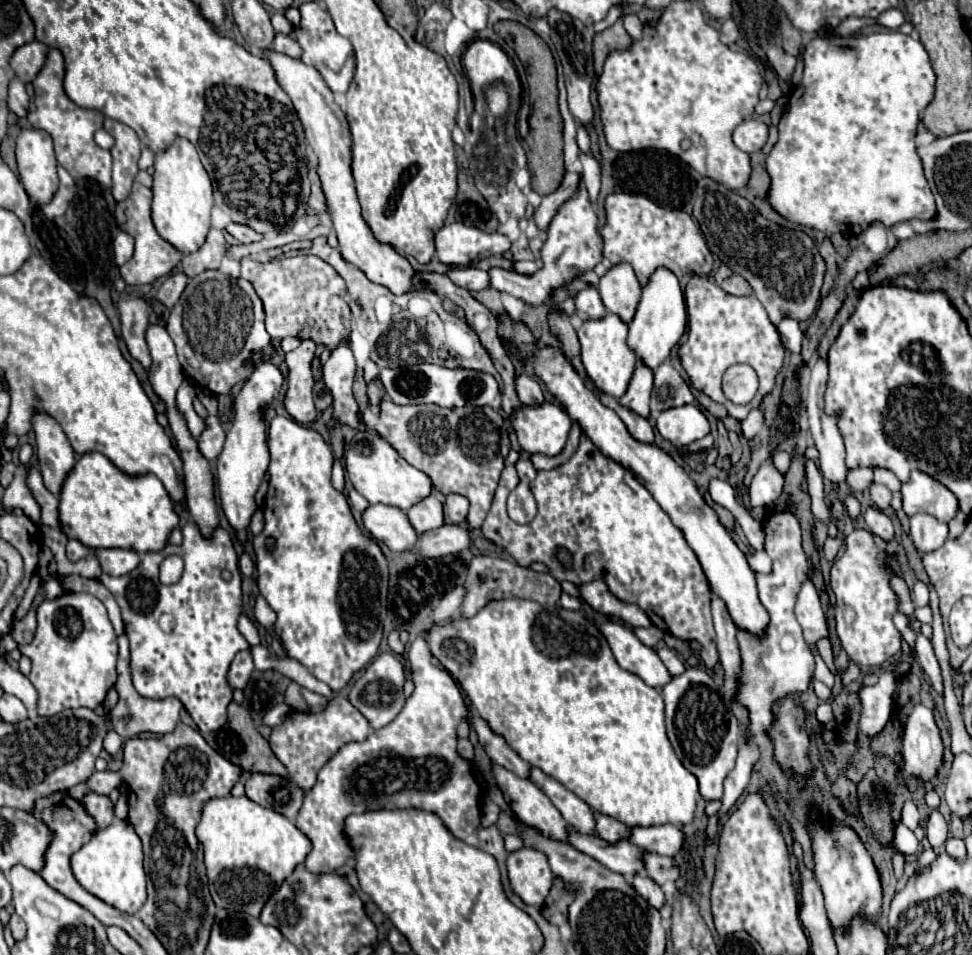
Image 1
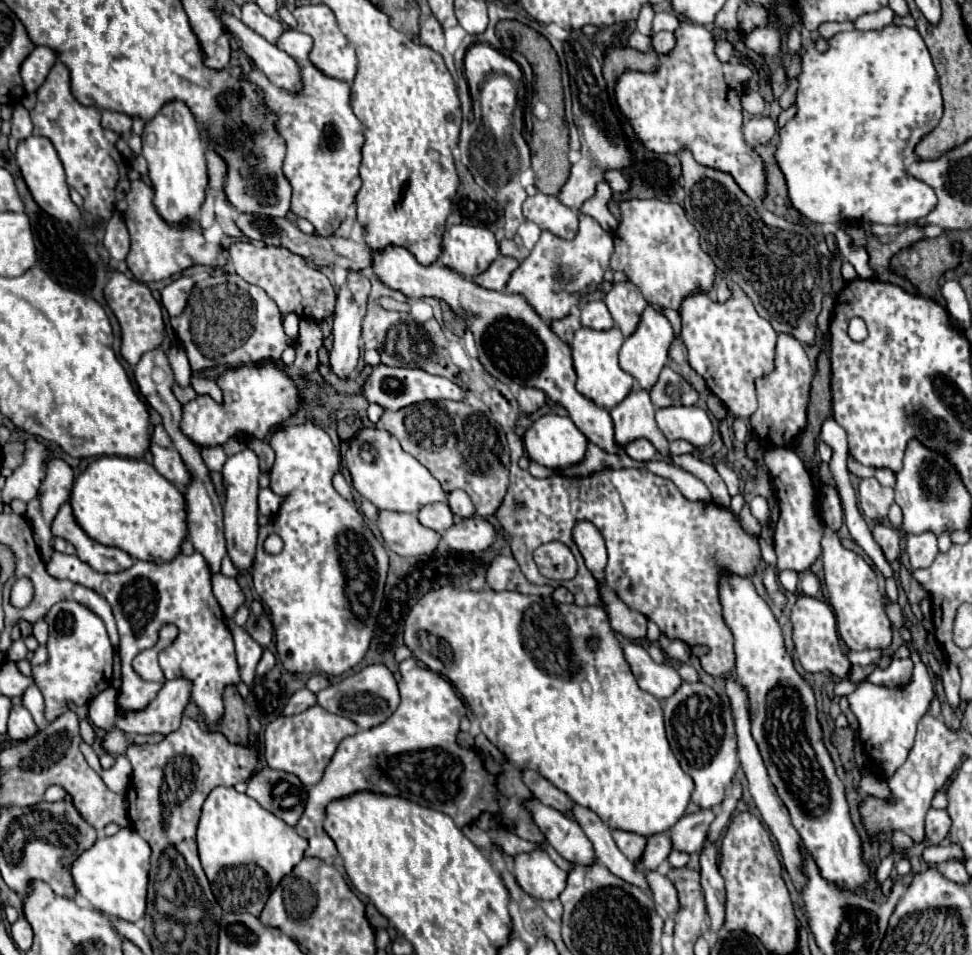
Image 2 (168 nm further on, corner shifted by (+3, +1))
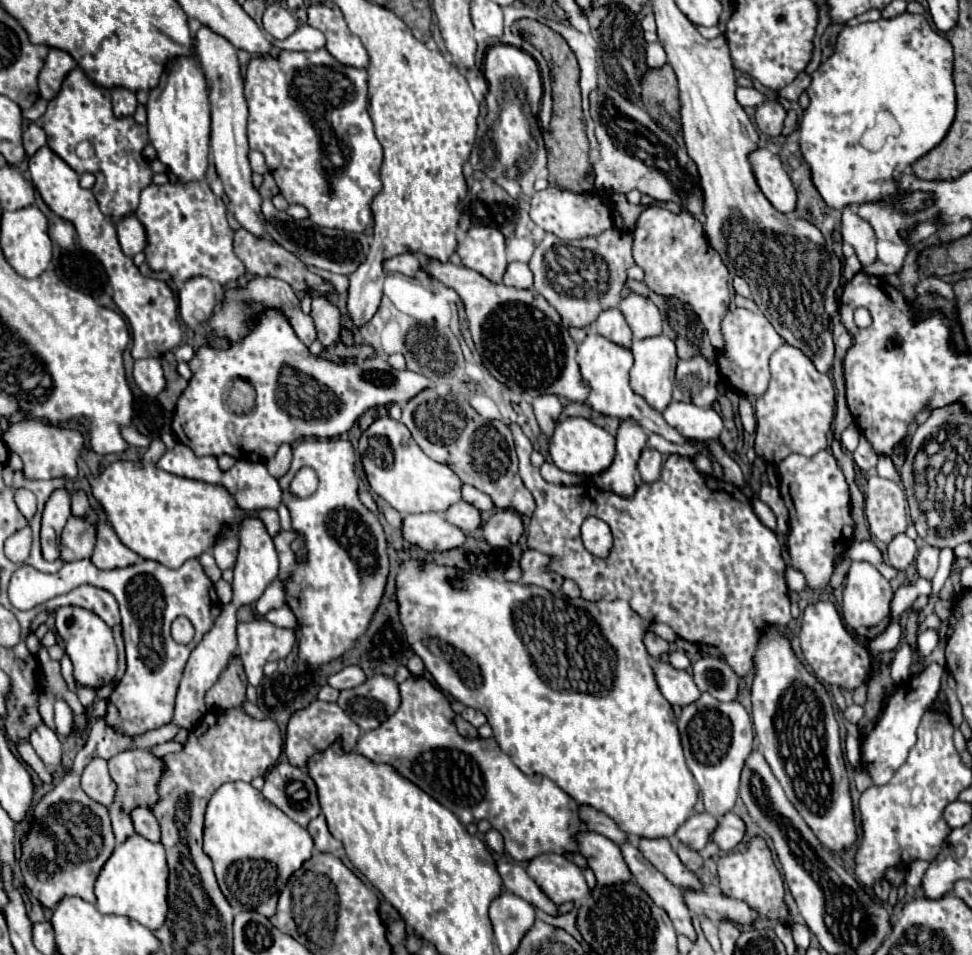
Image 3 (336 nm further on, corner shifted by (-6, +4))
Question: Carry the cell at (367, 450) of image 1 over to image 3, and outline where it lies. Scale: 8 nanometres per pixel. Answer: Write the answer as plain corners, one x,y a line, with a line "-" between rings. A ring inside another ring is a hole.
390,416
374,420
370,428
362,432
358,452
370,488
404,516
418,512
446,512
452,504
462,500
462,480
446,464
428,458
414,442
410,430

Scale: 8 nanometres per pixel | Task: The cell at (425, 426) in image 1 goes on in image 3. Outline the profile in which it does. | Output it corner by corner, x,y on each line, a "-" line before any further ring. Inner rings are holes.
430,388
406,402
402,410
402,424
408,426
412,438
432,460
450,466
464,484
486,492
498,510
512,508
524,516
532,516
536,502
518,476
518,458
508,426
490,422
474,412
468,402
452,396
440,396

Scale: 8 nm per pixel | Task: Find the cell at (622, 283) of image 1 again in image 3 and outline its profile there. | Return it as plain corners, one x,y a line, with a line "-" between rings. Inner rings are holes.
630,294
620,302
618,310
624,314
636,340
662,334
662,316
652,300
640,294

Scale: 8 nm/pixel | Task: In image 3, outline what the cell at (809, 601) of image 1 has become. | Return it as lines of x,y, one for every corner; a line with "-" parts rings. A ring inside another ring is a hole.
832,602
810,604
804,610
800,628
800,648
814,674
828,684
836,684
844,690
856,690
870,676
870,662
872,662
870,652
866,650
866,646
858,644
854,636
846,630

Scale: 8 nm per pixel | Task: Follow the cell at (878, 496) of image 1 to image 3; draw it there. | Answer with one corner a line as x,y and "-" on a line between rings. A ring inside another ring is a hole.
872,476
866,486
866,518
872,536
888,544
896,534
906,532
906,494
904,490
886,478

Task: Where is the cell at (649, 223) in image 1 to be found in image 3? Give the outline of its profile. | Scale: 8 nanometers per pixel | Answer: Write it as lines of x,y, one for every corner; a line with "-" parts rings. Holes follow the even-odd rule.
648,206
634,232
634,260
644,270
644,284
656,294
688,302
706,326
716,354
724,350
720,324
730,308
730,274
718,252
708,244
702,224
686,210
672,214
666,208

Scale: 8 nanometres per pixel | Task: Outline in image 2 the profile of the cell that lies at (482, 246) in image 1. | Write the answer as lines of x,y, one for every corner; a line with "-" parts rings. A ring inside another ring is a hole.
463,223
451,225
443,233
441,249
439,261
469,279
483,273
499,255
497,239
489,229

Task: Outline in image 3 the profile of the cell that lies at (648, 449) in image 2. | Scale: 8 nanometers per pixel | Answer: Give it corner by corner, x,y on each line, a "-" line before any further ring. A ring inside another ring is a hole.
646,448
638,460
638,474
640,474
640,482
650,484
656,482
660,478
660,468
662,468
662,456
656,450

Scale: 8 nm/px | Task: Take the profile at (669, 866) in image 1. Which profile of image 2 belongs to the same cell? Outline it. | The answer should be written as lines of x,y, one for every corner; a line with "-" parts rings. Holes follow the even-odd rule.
673,851
673,853
669,853
669,857
667,857
667,865
673,867
673,869
685,867
687,861
689,861
689,855
687,855
687,853
679,853
679,851

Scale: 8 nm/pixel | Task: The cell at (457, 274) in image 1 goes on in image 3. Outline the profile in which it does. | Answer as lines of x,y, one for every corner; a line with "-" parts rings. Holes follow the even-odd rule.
512,262
512,264
508,264
508,270
506,270
506,274
504,274
502,284
514,286
514,288
518,288
518,290
522,290
522,288
532,288
532,272
530,272
528,264
522,264
522,262

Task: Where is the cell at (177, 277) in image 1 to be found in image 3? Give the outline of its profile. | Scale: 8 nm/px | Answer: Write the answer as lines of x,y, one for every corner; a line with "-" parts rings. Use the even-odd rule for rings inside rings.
204,276
190,278
178,292
178,304
180,316
190,328
202,326
208,322
216,306
214,282

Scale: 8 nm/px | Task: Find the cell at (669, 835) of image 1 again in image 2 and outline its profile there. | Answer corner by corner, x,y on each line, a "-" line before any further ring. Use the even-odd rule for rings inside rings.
701,809
693,815
683,815
669,829
669,837
673,837
673,849
677,849
681,853
701,851
701,847
707,839
707,829
713,819
715,819
713,809

